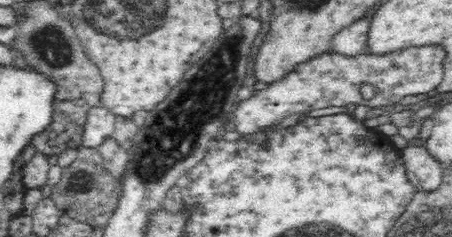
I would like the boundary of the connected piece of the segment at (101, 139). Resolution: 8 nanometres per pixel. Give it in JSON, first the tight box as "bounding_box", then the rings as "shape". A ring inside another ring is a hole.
{"bounding_box":[83,107,117,149],"shape":[[[103,107],[91,111],[88,120],[83,147],[98,149],[114,139],[117,115]]]}

